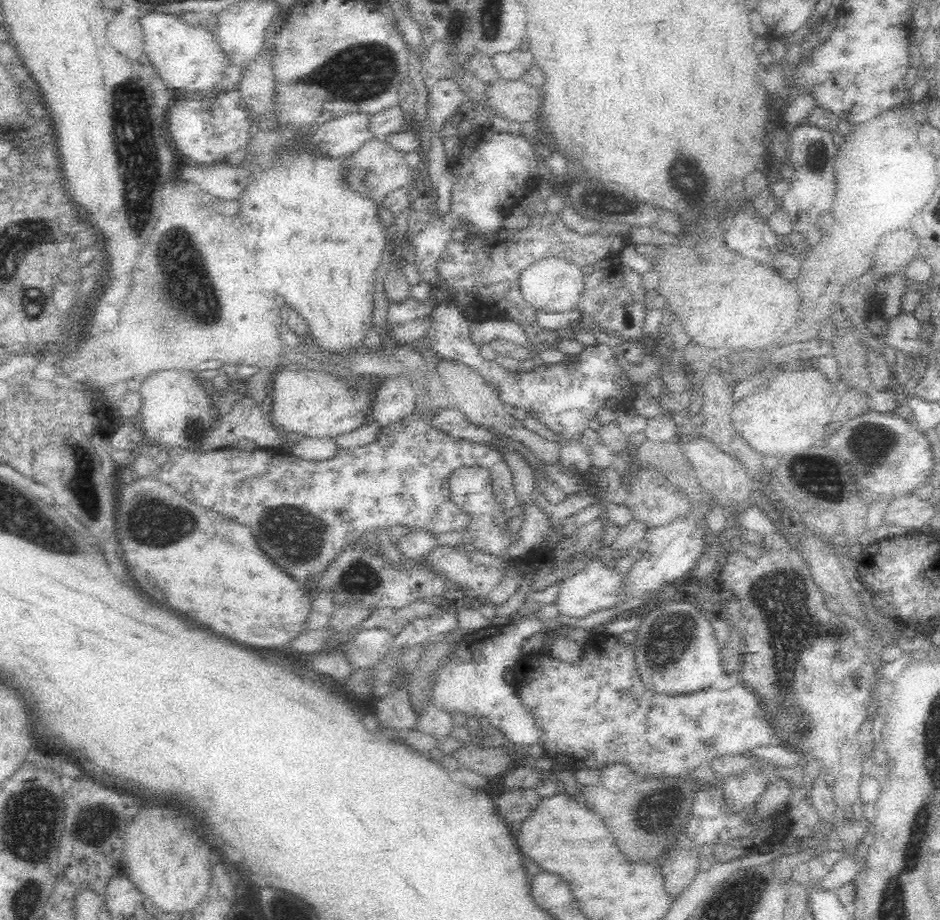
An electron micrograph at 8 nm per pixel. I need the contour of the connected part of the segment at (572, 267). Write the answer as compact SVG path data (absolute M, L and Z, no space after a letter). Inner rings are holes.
M564 257L542 258L530 264L522 272L519 287L523 299L530 308L542 312L567 312L569 310L578 314L581 298L585 295L585 276L588 268Z

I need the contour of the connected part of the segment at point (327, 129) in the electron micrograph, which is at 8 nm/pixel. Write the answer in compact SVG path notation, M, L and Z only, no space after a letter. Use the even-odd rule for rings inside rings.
M348 112L319 125L313 142L330 156L355 153L367 140L375 139L371 116L365 112Z

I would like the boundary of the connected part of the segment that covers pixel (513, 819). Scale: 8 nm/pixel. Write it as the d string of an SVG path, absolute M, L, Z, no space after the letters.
M536 787L524 789L496 789L498 809L500 815L504 817L506 823L512 826L514 830L520 832L522 828L516 824L524 824L524 820L532 814L538 812L540 803L544 800Z

